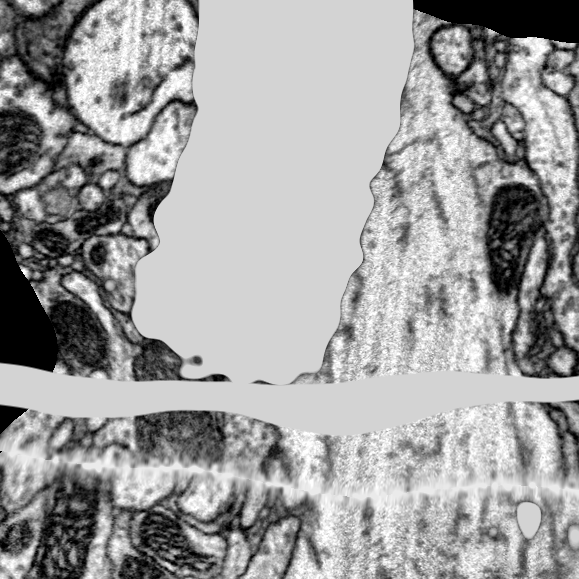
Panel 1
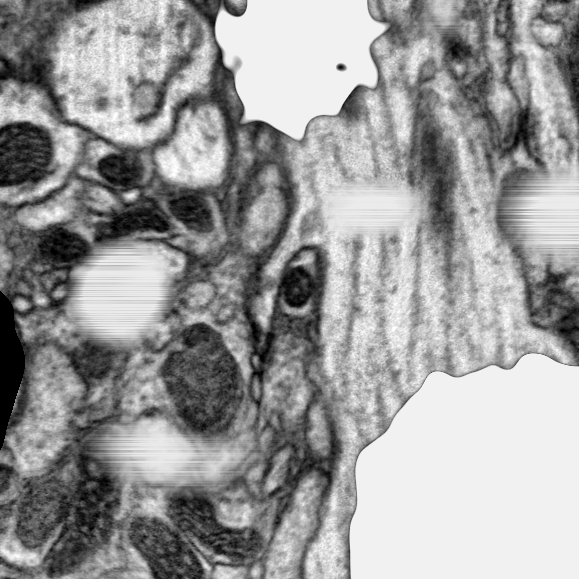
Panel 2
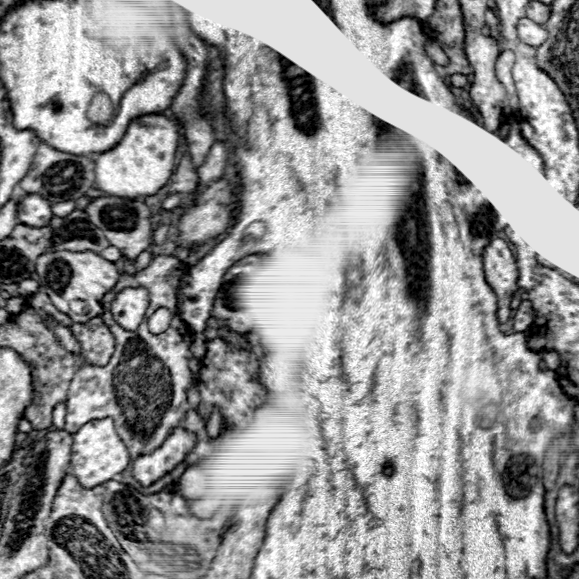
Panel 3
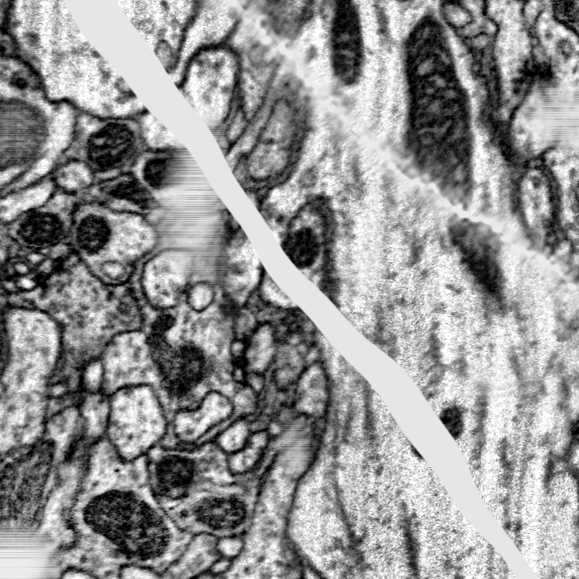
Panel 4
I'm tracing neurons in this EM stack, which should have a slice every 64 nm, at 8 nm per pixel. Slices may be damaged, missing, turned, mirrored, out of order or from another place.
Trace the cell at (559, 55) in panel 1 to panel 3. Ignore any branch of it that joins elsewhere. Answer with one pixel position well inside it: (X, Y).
(537, 12)

